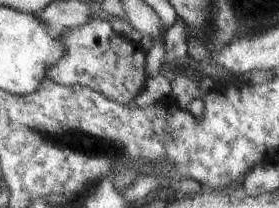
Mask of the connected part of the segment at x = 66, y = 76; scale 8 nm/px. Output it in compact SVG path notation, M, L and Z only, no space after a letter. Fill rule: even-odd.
M91 16L89 22L85 22L83 26L61 32L59 40L65 48L65 54L55 62L55 66L47 70L46 74L57 84L90 88L103 93L109 100L126 105L133 102L143 90L146 82L146 52L138 43L117 34L107 20Z

